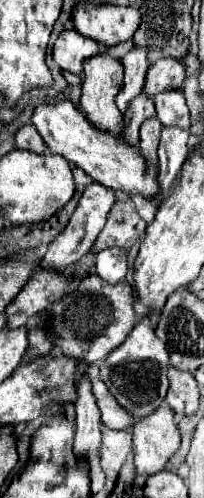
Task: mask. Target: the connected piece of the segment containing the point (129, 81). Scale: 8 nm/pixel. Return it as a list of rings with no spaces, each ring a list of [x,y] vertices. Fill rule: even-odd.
[[[132,47],[126,55],[120,57],[120,63],[124,65],[124,83],[120,87],[120,93],[116,95],[116,105],[124,113],[128,103],[136,97],[136,93],[142,93],[144,79],[148,71],[148,57],[144,47]]]

